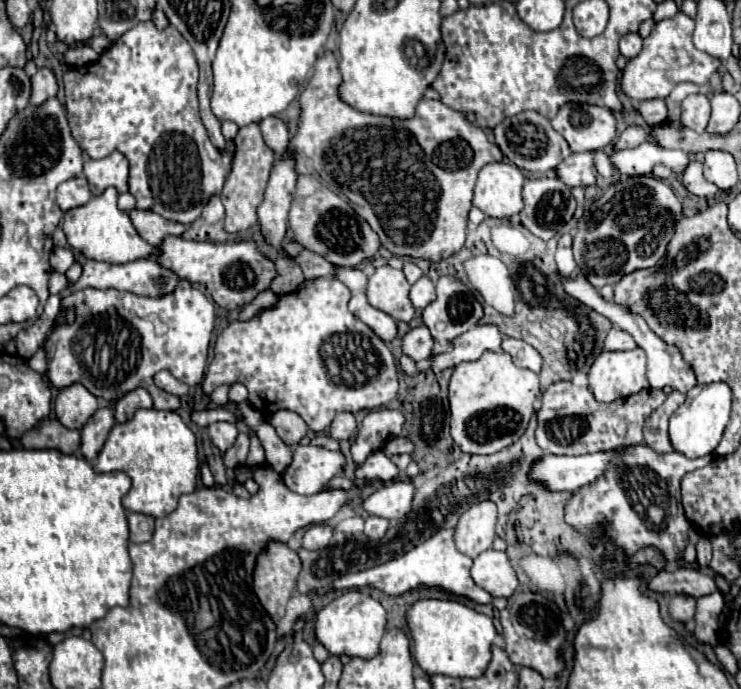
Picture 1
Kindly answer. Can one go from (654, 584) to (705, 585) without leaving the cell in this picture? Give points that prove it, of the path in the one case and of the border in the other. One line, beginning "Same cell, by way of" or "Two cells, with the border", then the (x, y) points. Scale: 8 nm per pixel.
Same cell, by way of (679, 585)

